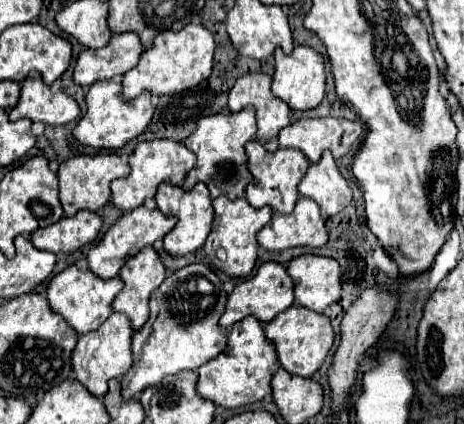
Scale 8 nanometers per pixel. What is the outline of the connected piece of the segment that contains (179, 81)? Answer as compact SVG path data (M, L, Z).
M187 24L179 32L161 32L155 38L153 48L141 54L141 60L123 76L125 100L137 98L143 90L151 90L153 96L177 94L189 90L209 78L213 68L215 40L211 32L201 24Z

